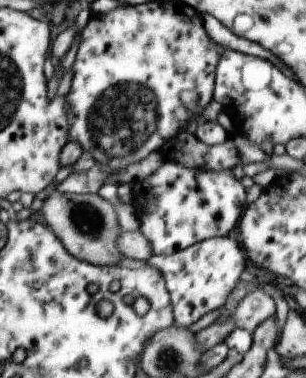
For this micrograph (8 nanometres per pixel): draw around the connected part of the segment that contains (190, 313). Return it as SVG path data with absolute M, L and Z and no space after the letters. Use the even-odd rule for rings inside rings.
M217 236L192 243L169 255L152 255L146 265L154 267L164 279L172 307L172 324L186 328L205 313L223 307L239 277L246 274L248 261L239 243L227 236Z

